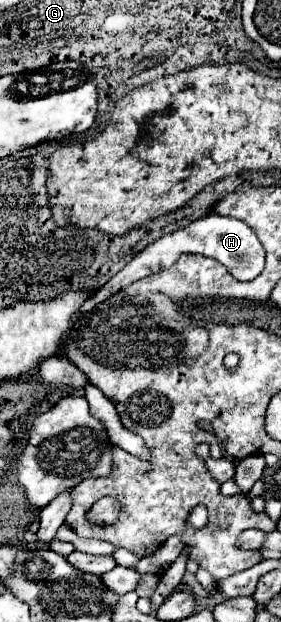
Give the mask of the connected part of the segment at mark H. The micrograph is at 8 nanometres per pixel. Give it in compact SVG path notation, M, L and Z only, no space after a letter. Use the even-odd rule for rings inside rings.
M208 215L208 217L192 221L188 227L178 229L178 231L174 231L174 233L154 241L152 245L148 245L142 253L138 253L134 257L134 261L130 261L130 265L126 265L126 269L118 271L102 289L98 289L94 293L94 297L90 297L82 305L82 311L92 311L98 303L106 301L114 293L118 293L122 287L126 287L126 285L130 285L130 283L150 275L150 273L156 273L160 269L170 267L182 253L200 253L204 257L218 259L222 265L226 265L226 269L238 281L252 281L264 269L264 247L262 247L258 237L252 233L252 229L244 221L232 219L232 217L222 217L222 215Z

